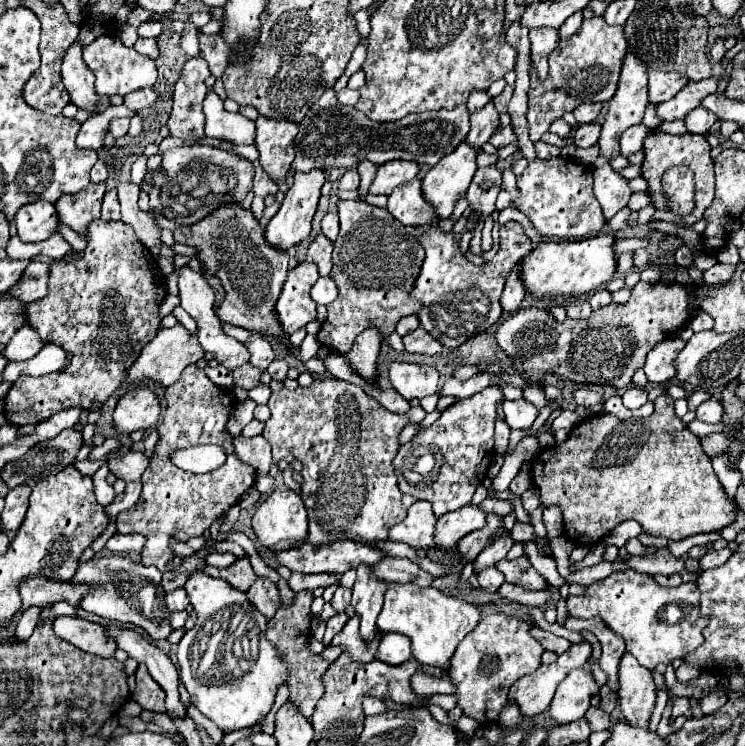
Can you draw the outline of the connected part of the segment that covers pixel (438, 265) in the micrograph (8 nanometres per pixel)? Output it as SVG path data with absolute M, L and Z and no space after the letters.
M508 221L501 227L500 249L490 263L482 267L470 263L462 255L458 243L454 241L454 235L442 233L440 227L424 231L420 243L426 249L426 259L422 263L422 271L414 283L414 289L410 291L410 297L422 303L422 309L418 313L420 325L444 347L460 347L470 337L488 331L500 319L500 295L506 279L520 263L520 259L533 249L531 240L516 221Z

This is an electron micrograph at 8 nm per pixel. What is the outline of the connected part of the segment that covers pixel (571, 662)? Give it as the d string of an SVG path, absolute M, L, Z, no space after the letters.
M588 641L574 643L568 651L558 655L550 665L540 665L532 675L520 677L510 687L510 699L518 703L526 717L534 717L548 709L558 683L572 671L586 665L592 655L592 645Z

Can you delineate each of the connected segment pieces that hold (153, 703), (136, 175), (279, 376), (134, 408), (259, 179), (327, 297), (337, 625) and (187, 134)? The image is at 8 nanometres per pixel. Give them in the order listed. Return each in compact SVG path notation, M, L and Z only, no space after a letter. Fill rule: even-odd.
M138 665L136 669L136 689L132 693L132 701L136 701L142 709L162 713L164 707L164 693L162 687L150 677L146 665Z
M141 155L132 165L131 168L131 181L134 184L140 185L143 182L144 175L146 172L146 164L148 158Z
M276 359L276 361L272 361L272 363L268 365L266 371L270 373L272 379L276 379L276 381L284 381L284 379L286 379L286 371L288 371L288 365L286 365L286 361Z
M148 387L130 389L114 409L114 427L118 435L146 431L158 423L160 403Z
M254 160L252 163L255 169L252 188L254 195L258 195L258 197L266 197L268 193L276 193L276 191L278 191L278 185L273 181L270 181L270 179L266 179L266 175L262 173L262 167L259 160Z
M320 277L316 281L316 285L312 287L312 299L320 305L330 305L336 297L338 297L338 287L334 285L334 281L330 277Z
M340 613L340 615L334 615L332 619L328 619L326 623L326 633L324 633L324 645L328 645L332 641L332 637L342 629L342 625L348 621L348 615L346 613Z
M202 57L188 59L174 85L174 107L168 119L172 137L204 139L204 113L202 101L206 97L206 77L210 75L208 63Z

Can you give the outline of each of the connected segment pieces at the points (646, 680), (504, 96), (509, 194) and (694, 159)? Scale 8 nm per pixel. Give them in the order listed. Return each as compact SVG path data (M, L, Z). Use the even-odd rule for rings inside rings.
M626 653L620 661L620 709L634 727L648 729L650 725L650 715L654 711L654 701L656 701L656 689L652 681L652 671L642 669L638 661Z
M507 85L500 95L493 98L494 105L499 113L507 112L508 103L512 98L513 91L514 88L510 85Z
M506 169L502 173L502 189L500 189L500 195L498 195L498 201L496 201L496 209L502 211L508 205L514 205L514 201L518 197L520 197L520 189L516 185L516 175L510 169Z
M654 131L646 139L644 155L646 157L644 157L644 163L642 163L642 177L646 177L648 183L650 183L648 193L652 197L652 203L656 205L656 211L658 211L652 219L656 219L656 221L672 221L672 223L686 223L686 225L692 225L692 223L700 221L704 209L714 199L714 167L712 167L712 159L710 159L710 145L708 145L708 141L702 135L686 133L686 135L678 137L678 135L668 135L668 133L662 133L662 131ZM678 165L688 167L694 173L694 181L696 181L694 209L688 215L680 215L680 213L670 211L668 209L668 201L666 201L666 193L662 191L662 175L664 175L664 171L668 171L670 167L678 167Z

